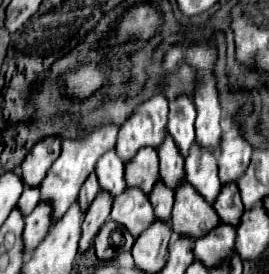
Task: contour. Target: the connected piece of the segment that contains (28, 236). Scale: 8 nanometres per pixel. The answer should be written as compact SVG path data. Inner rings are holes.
M40 201L36 209L26 217L26 227L24 227L26 251L34 249L46 237L48 229L52 227L52 217L48 217L48 209L50 205L44 205L44 201Z

